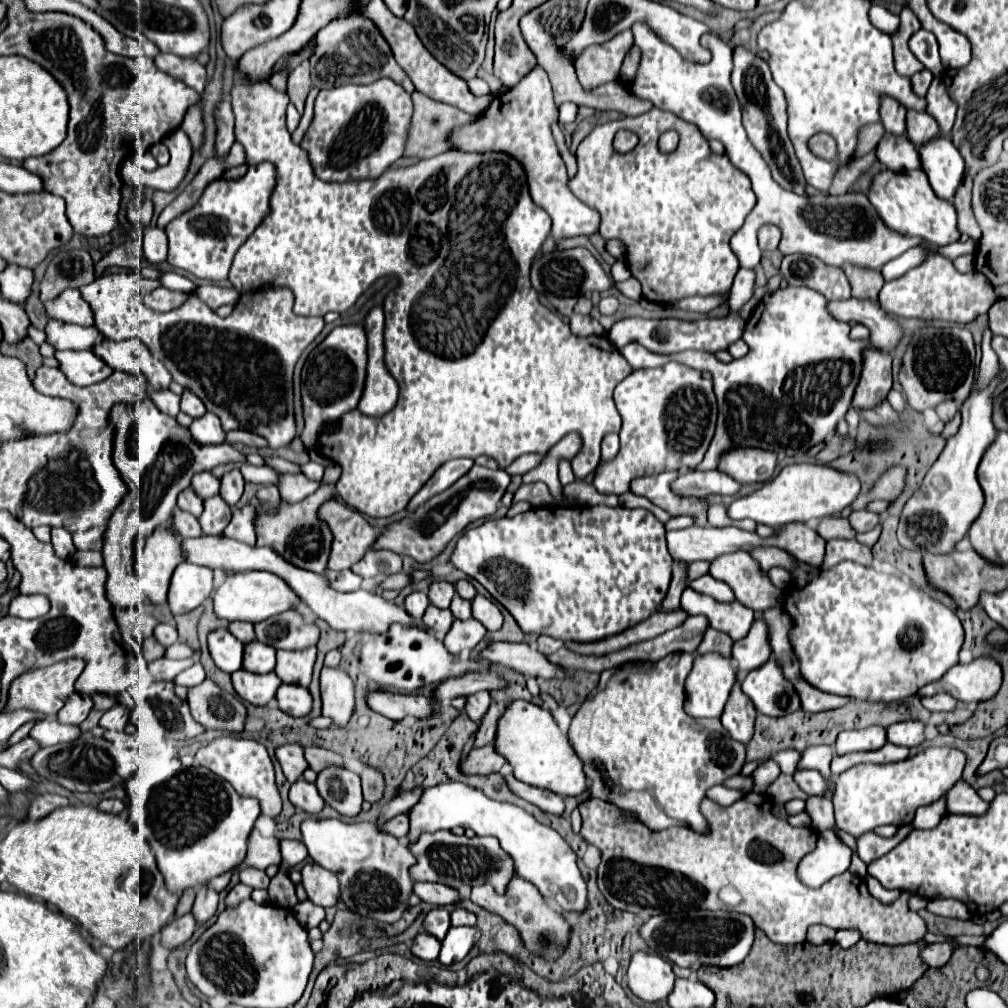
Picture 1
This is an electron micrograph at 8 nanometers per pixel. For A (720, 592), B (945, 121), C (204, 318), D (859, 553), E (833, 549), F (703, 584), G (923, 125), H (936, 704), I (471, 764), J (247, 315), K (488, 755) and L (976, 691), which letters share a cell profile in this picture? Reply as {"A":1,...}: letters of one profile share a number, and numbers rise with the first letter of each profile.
{"A":1,"B":2,"C":3,"D":4,"E":4,"F":1,"G":5,"H":6,"I":7,"J":3,"K":7,"L":8}

